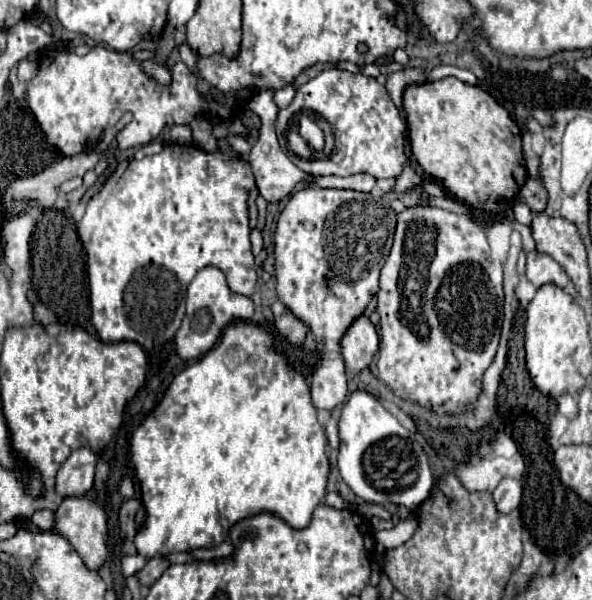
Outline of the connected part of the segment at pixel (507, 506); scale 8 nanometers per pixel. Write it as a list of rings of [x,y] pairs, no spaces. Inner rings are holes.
[[[505,477],[497,489],[493,491],[493,501],[495,501],[495,507],[499,509],[499,513],[511,513],[519,507],[521,503],[521,481],[517,479],[511,479],[511,477]]]

